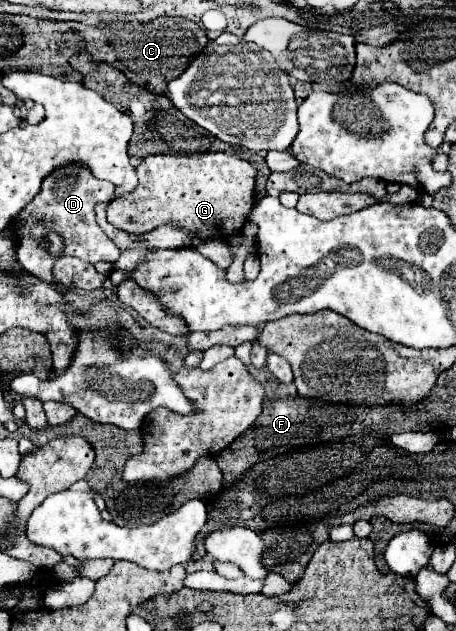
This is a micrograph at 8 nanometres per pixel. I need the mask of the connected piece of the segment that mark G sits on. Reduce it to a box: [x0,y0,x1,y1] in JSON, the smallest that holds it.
[108,152,256,246]

